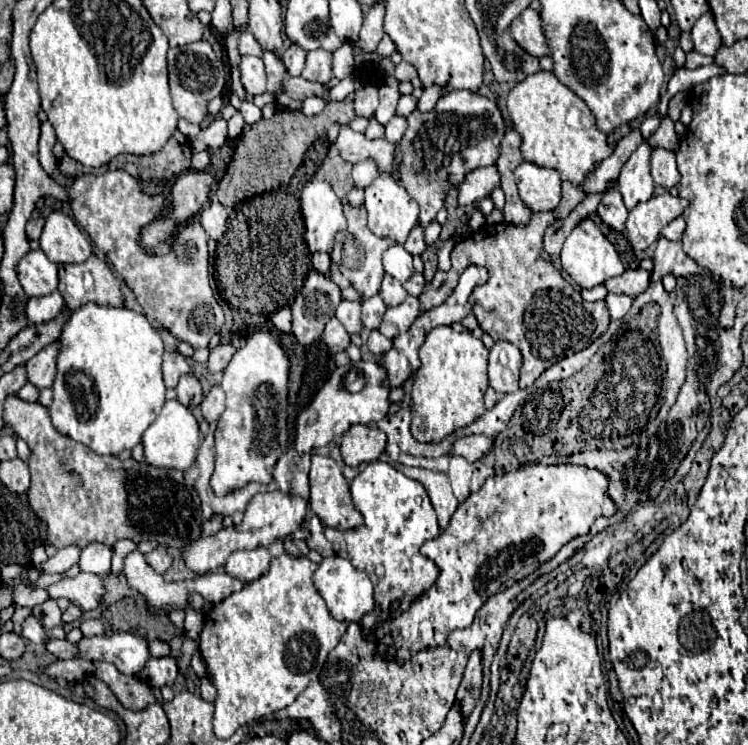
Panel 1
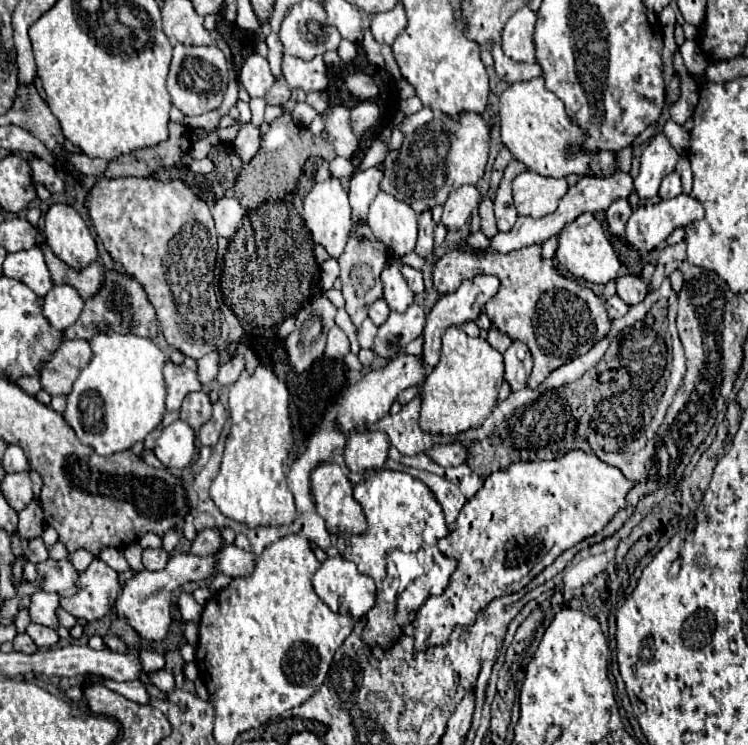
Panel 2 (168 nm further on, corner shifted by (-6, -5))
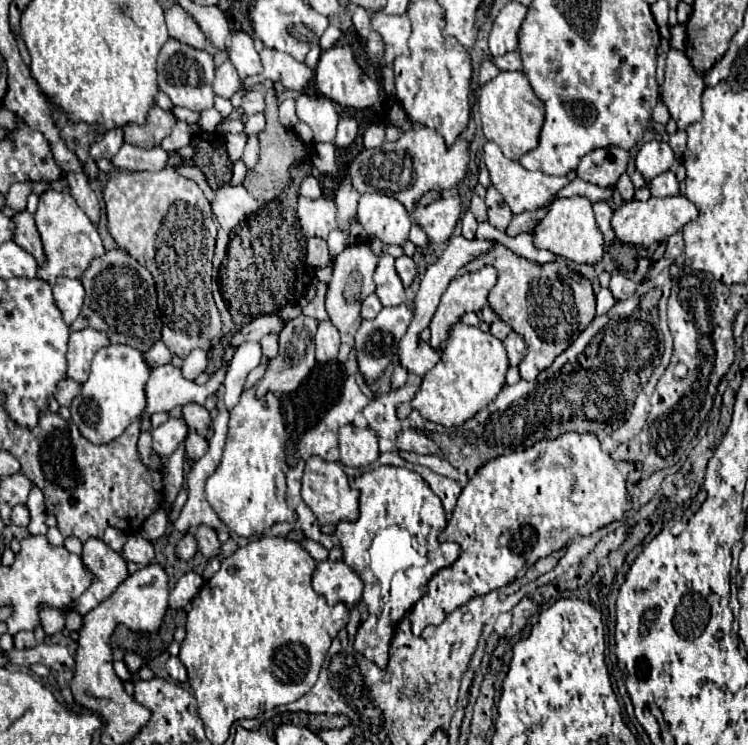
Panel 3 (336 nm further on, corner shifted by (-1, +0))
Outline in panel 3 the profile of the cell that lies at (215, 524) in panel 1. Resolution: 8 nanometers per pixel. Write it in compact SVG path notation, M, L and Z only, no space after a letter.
M186 533L176 545L176 555L180 559L192 559L196 551L198 551L198 541L196 541L194 533Z

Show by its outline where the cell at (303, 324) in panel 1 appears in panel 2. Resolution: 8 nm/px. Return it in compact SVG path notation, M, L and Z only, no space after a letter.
M317 298L309 308L297 314L297 328L285 340L289 366L301 374L323 356L327 332L335 324L337 308L327 298Z

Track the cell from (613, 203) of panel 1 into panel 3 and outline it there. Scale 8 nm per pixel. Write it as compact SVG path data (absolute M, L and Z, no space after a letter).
M600 201L600 203L594 205L594 213L596 213L596 221L600 225L600 231L604 235L604 241L606 241L606 245L610 245L614 241L614 229L610 225L610 219L614 215L614 209L608 203L602 203Z

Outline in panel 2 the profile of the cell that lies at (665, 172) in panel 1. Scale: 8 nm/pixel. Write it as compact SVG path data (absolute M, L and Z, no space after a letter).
M677 172L667 174L667 176L663 178L663 182L661 182L659 196L661 196L663 200L669 200L669 198L679 196L681 192L683 192L683 190L681 190L681 178L679 178L679 174L677 174Z

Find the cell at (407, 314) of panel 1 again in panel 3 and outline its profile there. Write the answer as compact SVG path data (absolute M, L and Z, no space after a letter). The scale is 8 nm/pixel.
M402 303L396 307L384 307L378 313L378 317L372 321L362 321L362 325L356 333L356 351L358 351L356 357L358 357L358 365L360 365L360 371L366 381L376 381L384 373L384 369L392 361L394 349L396 349L398 341L404 337L412 317L414 317L414 313Z

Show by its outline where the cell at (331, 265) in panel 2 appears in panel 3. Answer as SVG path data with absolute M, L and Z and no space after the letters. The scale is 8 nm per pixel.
M336 229L328 235L328 249L330 249L330 257L336 259L348 245L348 233L342 229Z

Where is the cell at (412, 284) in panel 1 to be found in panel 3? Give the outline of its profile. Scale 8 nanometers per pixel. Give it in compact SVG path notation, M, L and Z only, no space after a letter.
M404 255L404 257L398 257L398 259L396 259L396 271L398 271L404 287L410 287L412 281L414 281L414 277L416 277L414 259L410 259L410 257L406 257L406 255Z

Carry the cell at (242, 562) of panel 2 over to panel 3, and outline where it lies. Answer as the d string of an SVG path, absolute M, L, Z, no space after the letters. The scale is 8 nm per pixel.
M206 525L198 527L196 539L198 539L198 549L206 559L214 559L222 553L222 543L216 537L216 531L212 527L206 527Z

